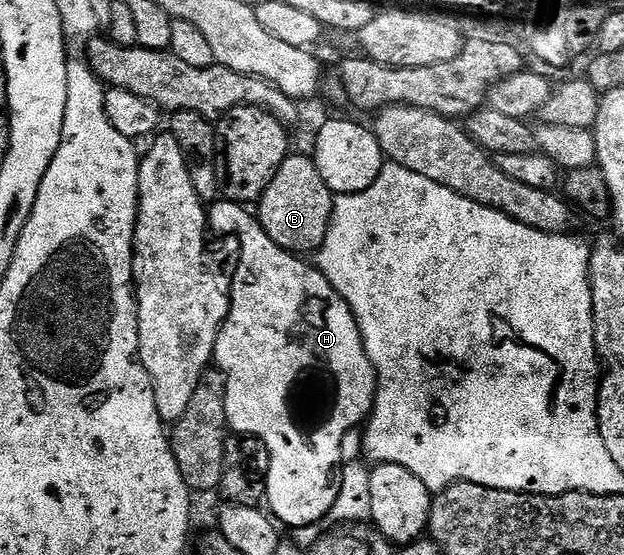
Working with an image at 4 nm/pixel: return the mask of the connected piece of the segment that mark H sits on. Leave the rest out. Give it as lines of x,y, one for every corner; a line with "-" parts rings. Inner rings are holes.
219,198
209,205
208,208
208,224
211,229
214,228
218,232
223,232
226,236
235,236
238,239
238,269
234,272
234,285
229,285
228,295
230,297
230,313
228,318
222,321
222,328
218,331
218,341
214,347
213,363
216,365
217,371
221,372
226,379
226,422
227,425
235,433
244,436
254,436
257,440
262,440
264,446
270,455
270,469
268,470
268,478
266,479
266,499
265,503
270,504
269,511
272,516
281,522
287,529
298,527
306,527
312,523
318,523
326,518
329,511
332,510
333,503
336,502
339,485
339,473
344,461
342,458
342,443
347,432
355,431
359,426
367,423
370,411
374,408
374,395
378,389
378,376
374,373
372,362
368,358
368,350
364,350
364,342
360,334
360,326
358,325
358,317
352,314
352,310
348,306
348,302
344,302
344,298
340,298
340,294
336,294
336,290
332,286
332,282
328,282
328,278
324,278
324,274
313,263
305,264
301,255
293,252
286,252
276,244
265,233
259,219
253,211
247,210
243,205
237,204
235,200
-
309,368
323,368
328,370
329,374
337,377
336,408
331,410
332,418
330,424
322,428
319,435
313,438
304,438
299,436
299,431
290,428
289,423
285,421
285,412
288,410
287,391
290,388
294,377
298,377
300,372

